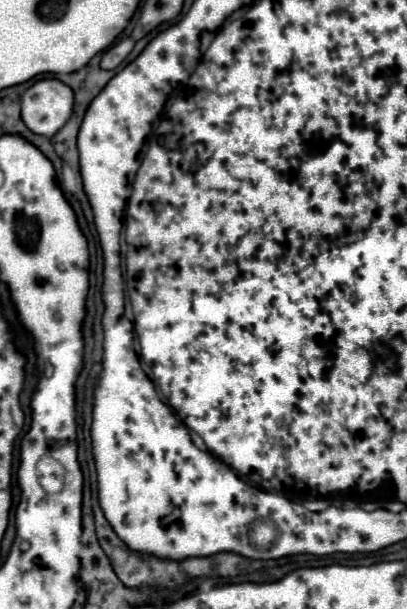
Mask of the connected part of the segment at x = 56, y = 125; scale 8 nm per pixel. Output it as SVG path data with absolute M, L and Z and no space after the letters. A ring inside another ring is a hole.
M61 80L35 82L21 98L21 116L27 128L41 136L55 136L73 112L73 90Z

